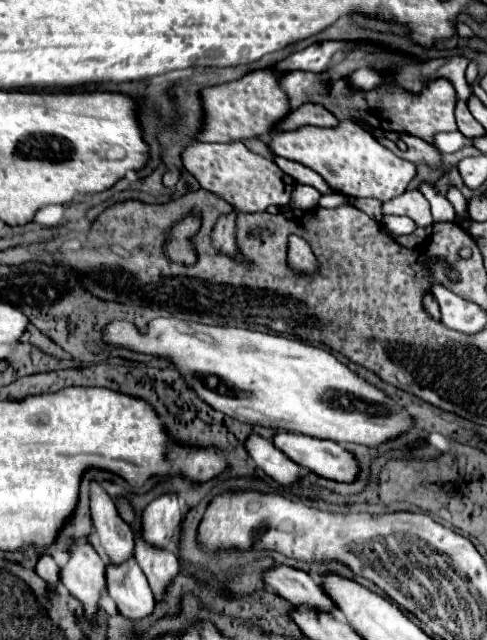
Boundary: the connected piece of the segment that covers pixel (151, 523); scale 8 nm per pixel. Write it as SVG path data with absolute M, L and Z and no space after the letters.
M176 493L156 497L142 513L144 539L156 547L168 547L172 543L172 535L178 531L180 519L182 511Z

